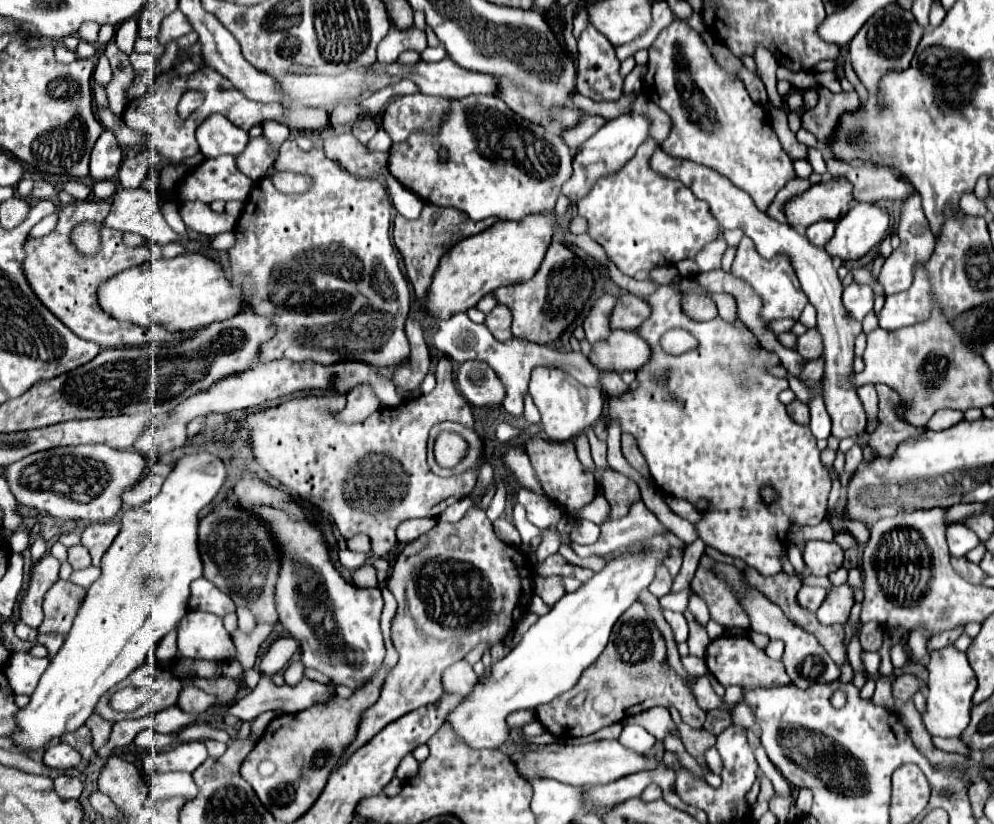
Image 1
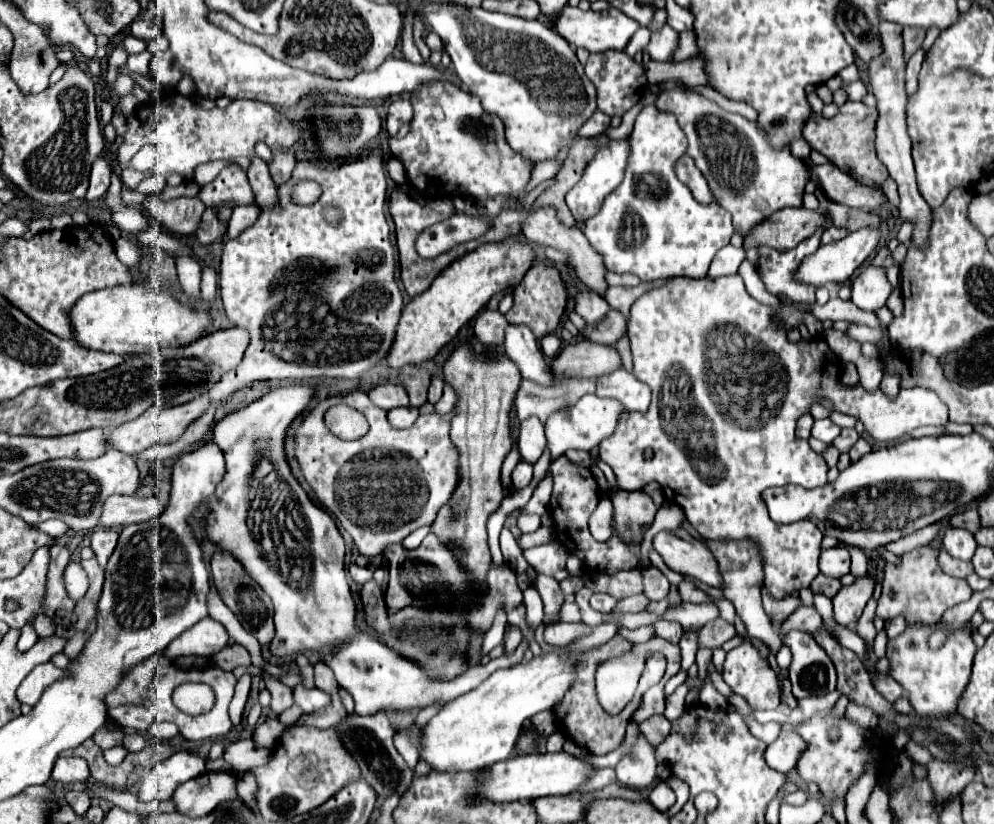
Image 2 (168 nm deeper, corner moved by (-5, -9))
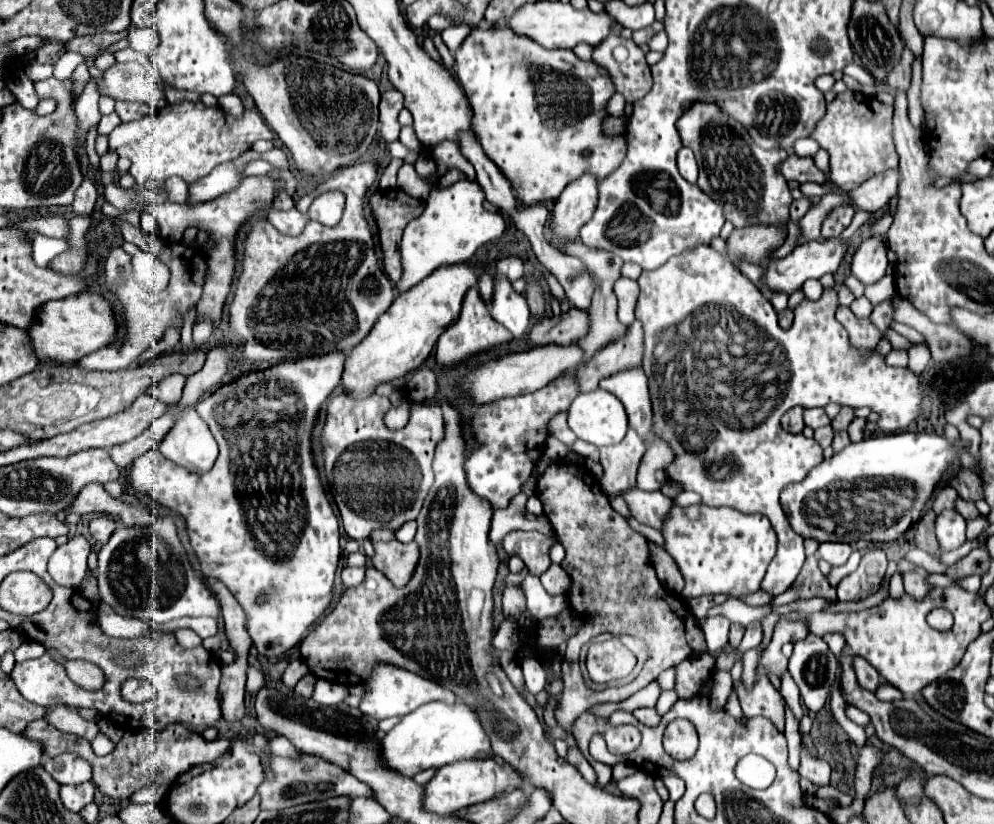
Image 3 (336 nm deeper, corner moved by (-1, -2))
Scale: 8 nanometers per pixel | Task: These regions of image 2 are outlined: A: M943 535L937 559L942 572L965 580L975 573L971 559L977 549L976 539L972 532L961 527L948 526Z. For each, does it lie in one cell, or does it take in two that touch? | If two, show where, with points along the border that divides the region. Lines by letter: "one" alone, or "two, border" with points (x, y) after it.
A: two, border (941, 546), (952, 556), (970, 561)

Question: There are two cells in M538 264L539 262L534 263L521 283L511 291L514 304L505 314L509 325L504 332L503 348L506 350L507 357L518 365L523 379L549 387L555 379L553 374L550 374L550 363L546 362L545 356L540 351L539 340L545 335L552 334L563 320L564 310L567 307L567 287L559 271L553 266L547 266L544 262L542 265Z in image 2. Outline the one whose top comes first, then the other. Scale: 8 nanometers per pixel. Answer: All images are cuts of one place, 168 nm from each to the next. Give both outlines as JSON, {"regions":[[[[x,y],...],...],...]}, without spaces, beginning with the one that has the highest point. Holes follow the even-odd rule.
{"regions":[[[[539,262],[534,263],[521,283],[511,291],[514,296],[514,304],[505,316],[509,323],[530,327],[536,339],[540,340],[545,335],[552,334],[563,320],[564,310],[567,307],[567,287],[561,279],[559,271],[553,266],[547,266],[544,262],[542,265],[538,264]]],[[[509,323],[504,332],[503,348],[507,357],[518,365],[523,379],[547,387],[553,384],[555,379],[550,374],[550,363],[544,359],[539,339],[536,339],[530,327]]]]}

